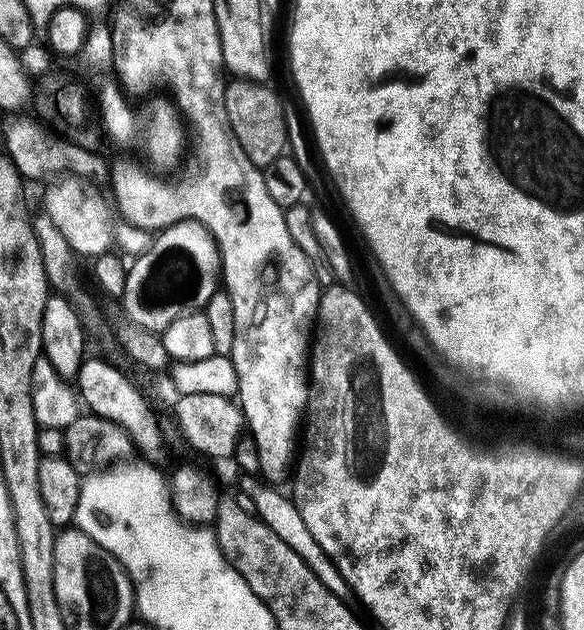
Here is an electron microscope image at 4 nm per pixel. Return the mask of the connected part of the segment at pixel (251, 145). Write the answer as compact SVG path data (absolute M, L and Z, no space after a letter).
M230 80L226 82L224 92L224 108L228 112L228 124L234 133L234 139L238 142L238 149L252 160L252 164L259 168L264 168L272 164L282 154L287 153L286 147L286 114L282 111L282 102L278 99L278 94L274 90L269 90L269 85L249 80Z

